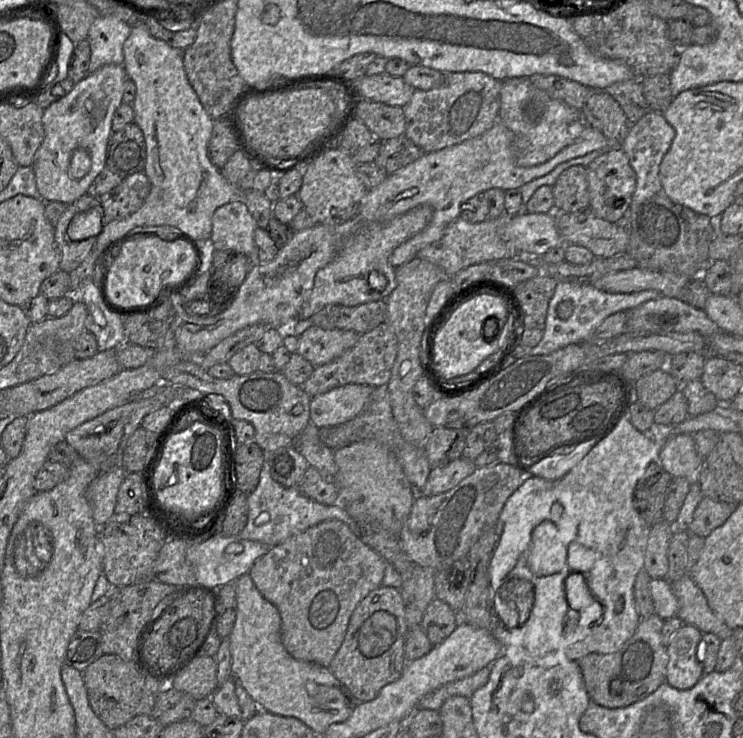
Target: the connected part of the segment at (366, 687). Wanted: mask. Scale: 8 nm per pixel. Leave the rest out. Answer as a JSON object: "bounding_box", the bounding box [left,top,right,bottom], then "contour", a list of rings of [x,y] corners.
{"bounding_box":[328,586,408,702],"contour":[[[379,586],[354,609],[342,645],[328,669],[357,702],[371,701],[385,685],[401,677],[407,663],[405,659],[407,632],[408,625],[400,589]]]}

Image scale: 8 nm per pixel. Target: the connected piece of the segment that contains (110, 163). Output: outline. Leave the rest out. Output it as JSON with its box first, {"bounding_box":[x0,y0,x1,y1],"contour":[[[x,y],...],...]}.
{"bounding_box":[106,122,146,178],"contour":[[[135,122],[112,132],[106,152],[106,166],[122,178],[144,172],[146,143],[141,128]]]}

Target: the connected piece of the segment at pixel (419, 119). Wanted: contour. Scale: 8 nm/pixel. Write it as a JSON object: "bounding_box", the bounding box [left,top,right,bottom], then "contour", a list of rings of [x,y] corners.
{"bounding_box":[402,72,502,153],"contour":[[[484,72],[444,73],[442,85],[430,90],[416,89],[410,101],[402,107],[406,122],[405,136],[420,147],[424,153],[427,153],[482,135],[491,129],[499,119],[502,82]]]}

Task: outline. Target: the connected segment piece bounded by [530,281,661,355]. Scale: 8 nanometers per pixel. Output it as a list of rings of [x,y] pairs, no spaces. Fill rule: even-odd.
[[[560,281],[557,283],[555,292],[549,302],[544,335],[541,341],[530,349],[530,355],[548,354],[568,344],[582,342],[610,315],[619,311],[628,311],[659,297],[661,297],[661,294],[656,290],[644,290],[634,293],[608,293],[595,288],[591,284]],[[565,300],[573,301],[574,312],[570,318],[562,320],[558,317],[557,308]]]

